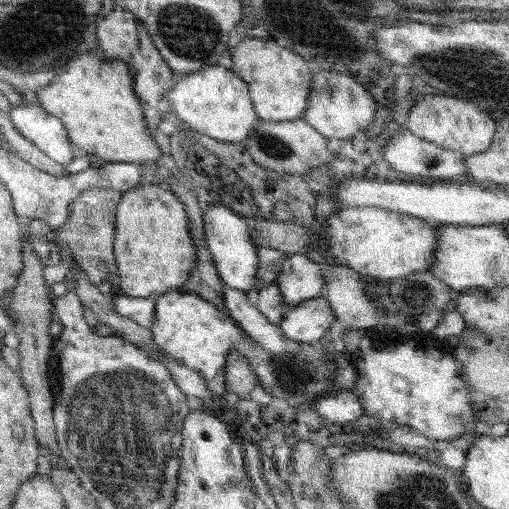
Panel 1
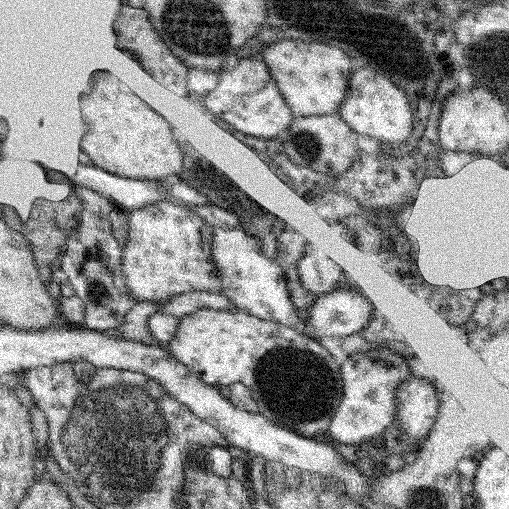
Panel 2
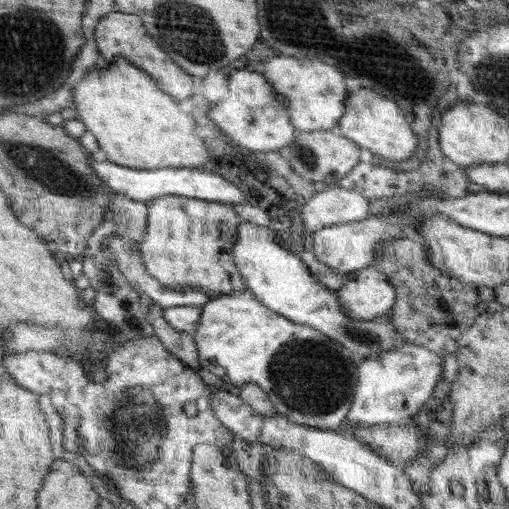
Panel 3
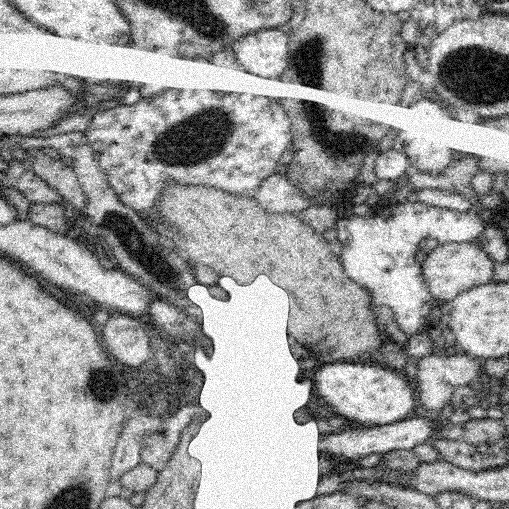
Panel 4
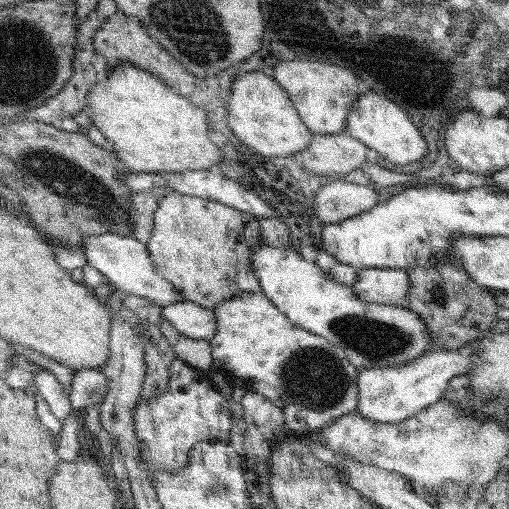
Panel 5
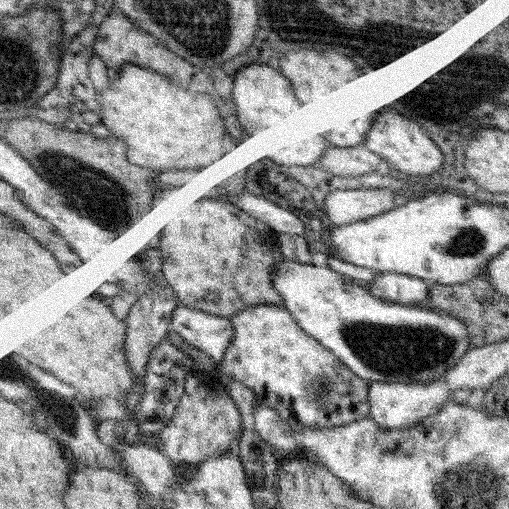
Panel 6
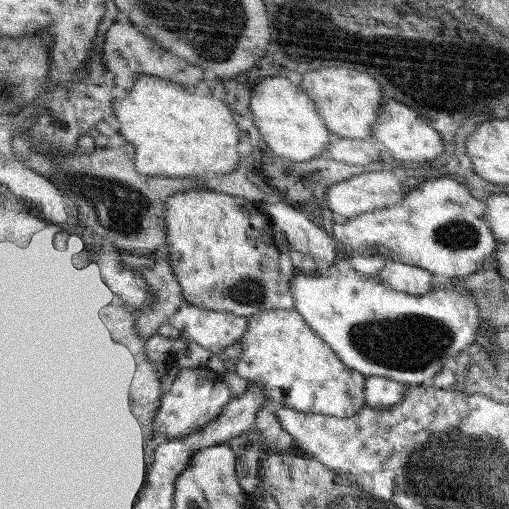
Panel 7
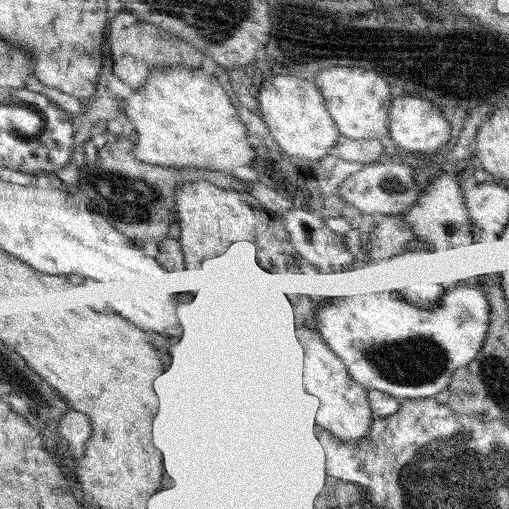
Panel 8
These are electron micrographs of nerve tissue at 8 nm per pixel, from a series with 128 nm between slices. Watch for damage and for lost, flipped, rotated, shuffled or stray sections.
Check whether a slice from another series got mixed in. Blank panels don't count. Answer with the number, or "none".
4

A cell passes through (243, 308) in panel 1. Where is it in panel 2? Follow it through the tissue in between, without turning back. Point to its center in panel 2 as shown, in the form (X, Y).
(180, 306)

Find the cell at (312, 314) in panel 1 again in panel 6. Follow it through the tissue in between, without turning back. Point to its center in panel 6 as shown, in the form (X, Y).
(393, 287)

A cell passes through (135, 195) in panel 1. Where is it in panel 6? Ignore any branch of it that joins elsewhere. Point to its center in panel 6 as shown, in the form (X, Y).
(220, 260)

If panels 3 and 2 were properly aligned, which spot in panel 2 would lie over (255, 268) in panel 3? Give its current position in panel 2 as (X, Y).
(246, 278)

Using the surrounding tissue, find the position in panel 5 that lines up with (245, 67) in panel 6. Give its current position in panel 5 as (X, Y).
(252, 77)

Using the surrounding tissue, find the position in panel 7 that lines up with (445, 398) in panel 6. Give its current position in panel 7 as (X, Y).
(436, 385)

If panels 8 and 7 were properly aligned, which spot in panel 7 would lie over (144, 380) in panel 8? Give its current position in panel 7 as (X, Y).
(143, 372)

